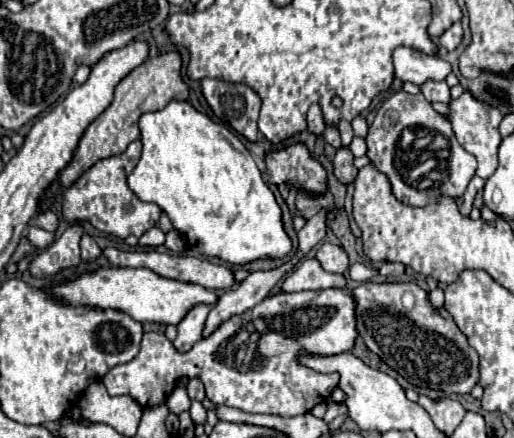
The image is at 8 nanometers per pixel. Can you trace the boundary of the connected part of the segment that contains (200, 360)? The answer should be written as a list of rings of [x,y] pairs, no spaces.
[[[348,291],[278,293],[268,295],[256,307],[244,311],[244,315],[234,315],[186,353],[176,351],[164,333],[146,331],[140,353],[132,361],[112,367],[102,377],[102,383],[110,395],[130,395],[142,409],[150,409],[164,403],[180,379],[200,379],[206,387],[206,397],[214,405],[236,407],[248,413],[294,417],[328,401],[338,385],[336,373],[324,375],[302,367],[298,355],[336,355],[350,351],[356,335],[354,299]]]

